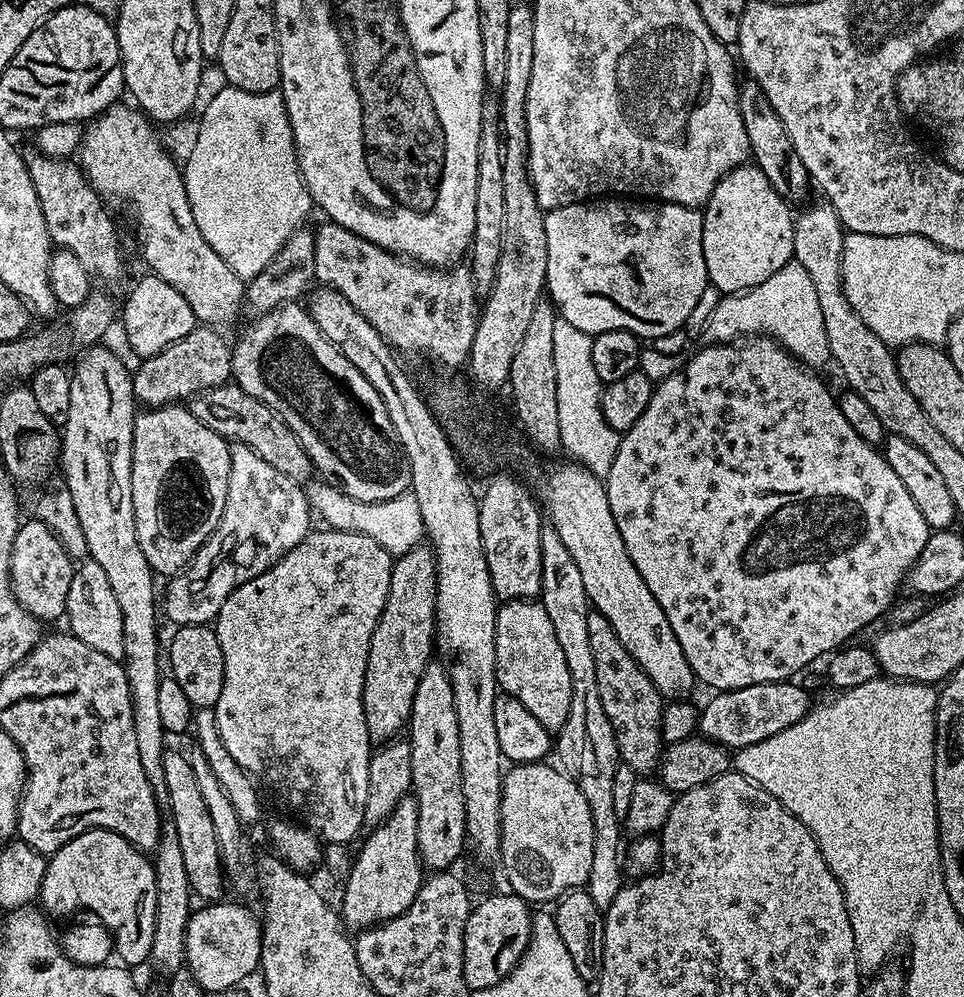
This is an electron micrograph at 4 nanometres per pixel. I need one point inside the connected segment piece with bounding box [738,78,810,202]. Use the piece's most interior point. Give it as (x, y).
(772, 152)

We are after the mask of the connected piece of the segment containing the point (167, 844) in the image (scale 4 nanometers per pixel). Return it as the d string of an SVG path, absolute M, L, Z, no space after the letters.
M171 818L161 819L160 840L154 849L156 869L156 913L154 914L154 942L150 964L153 964L164 978L171 978L177 970L185 967L184 939L188 917L194 911L194 893L186 878L186 865L182 863L182 846L178 846L178 830L174 830Z

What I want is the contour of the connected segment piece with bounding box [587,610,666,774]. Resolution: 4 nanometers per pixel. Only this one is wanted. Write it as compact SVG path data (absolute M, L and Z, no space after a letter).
M595 610L589 611L588 620L587 633L594 654L598 693L610 725L613 726L619 759L637 774L655 773L662 749L665 747L664 739L660 737L665 697L661 696L654 682L646 678L638 662L634 662L630 650L626 650L626 646L618 642L618 634L614 634L614 626L606 622L603 614Z

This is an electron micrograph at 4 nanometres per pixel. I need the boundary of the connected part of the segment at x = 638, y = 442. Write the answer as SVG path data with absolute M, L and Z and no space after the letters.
M759 334L747 338L741 338L731 344L708 344L701 352L693 354L689 360L681 363L680 369L670 378L659 381L652 389L650 406L642 410L642 418L630 426L628 432L623 433L618 446L618 454L614 454L614 466L610 466L610 474L604 480L604 489L610 502L610 514L614 514L614 522L618 525L618 534L622 534L622 542L626 542L626 554L630 554L630 562L638 566L638 574L642 574L642 582L650 586L650 594L662 606L666 614L666 622L670 622L670 630L674 630L674 638L682 646L682 654L686 654L686 662L692 668L692 673L696 675L697 681L701 685L709 684L712 690L717 693L724 691L738 690L739 687L755 686L758 683L778 683L780 681L791 681L796 675L795 672L803 670L807 664L812 664L816 659L827 657L837 651L841 646L847 645L851 636L858 630L862 630L868 622L874 621L888 608L892 607L898 600L896 591L900 588L900 583L905 583L906 577L911 573L914 562L918 554L922 554L922 546L926 546L930 535L930 529L926 518L922 518L918 506L914 506L914 498L910 498L910 493L906 491L906 486L898 479L898 474L890 470L890 462L886 462L883 451L877 445L866 442L850 422L846 422L846 417L842 414L837 397L832 396L832 392L819 380L817 373L813 369L803 365L800 361L786 351L777 340L770 336Z

